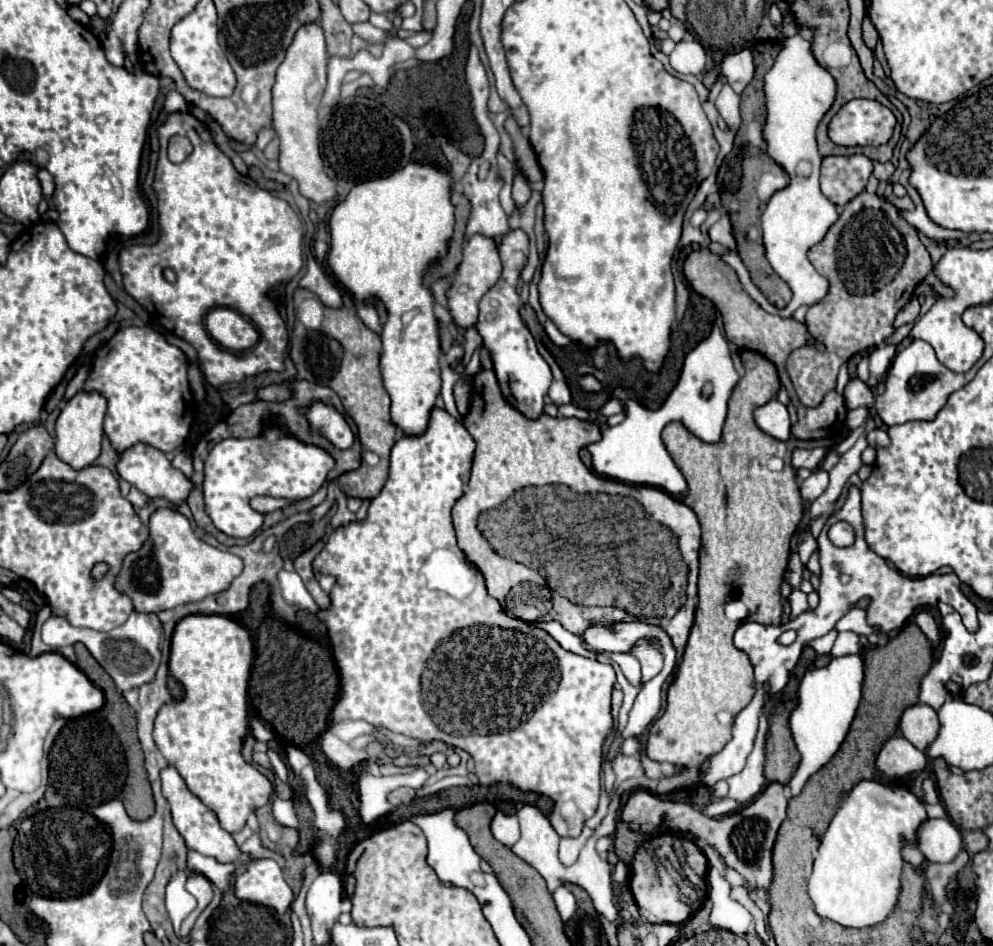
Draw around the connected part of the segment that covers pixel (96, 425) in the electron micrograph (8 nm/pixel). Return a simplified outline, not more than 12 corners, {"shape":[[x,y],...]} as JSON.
{"shape":[[78,392],[56,420],[56,456],[82,470],[100,456],[106,400]]}

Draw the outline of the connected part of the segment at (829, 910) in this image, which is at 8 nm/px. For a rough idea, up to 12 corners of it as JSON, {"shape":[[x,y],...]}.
{"shape":[[856,784],[822,836],[808,894],[852,928],[884,922],[922,800]]}

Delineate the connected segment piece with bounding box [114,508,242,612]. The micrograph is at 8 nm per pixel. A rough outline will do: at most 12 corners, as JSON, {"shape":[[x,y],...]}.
{"shape":[[178,510],[122,560],[116,590],[134,612],[224,592],[236,554],[196,538]]}

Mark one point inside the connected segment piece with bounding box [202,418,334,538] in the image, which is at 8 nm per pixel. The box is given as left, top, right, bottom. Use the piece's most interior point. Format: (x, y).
(276, 463)

